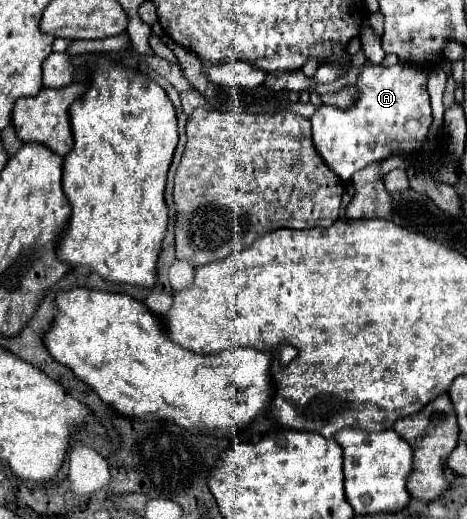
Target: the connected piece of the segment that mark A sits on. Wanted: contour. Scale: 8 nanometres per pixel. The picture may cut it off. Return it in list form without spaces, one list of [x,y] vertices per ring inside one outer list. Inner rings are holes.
[[[404,61],[396,63],[394,67],[382,67],[382,65],[370,65],[366,63],[362,67],[362,73],[358,77],[358,93],[360,99],[356,105],[352,105],[350,109],[336,109],[330,105],[322,105],[320,109],[316,109],[316,113],[312,115],[312,135],[314,135],[314,145],[318,149],[318,153],[322,155],[322,159],[326,161],[326,165],[330,165],[330,169],[344,181],[350,183],[352,175],[360,169],[364,169],[370,163],[380,163],[388,157],[392,157],[396,151],[404,151],[408,155],[412,155],[416,161],[422,159],[422,153],[426,149],[426,137],[432,125],[432,109],[430,109],[430,97],[426,91],[426,79],[428,79],[428,71],[416,65],[406,65]]]

